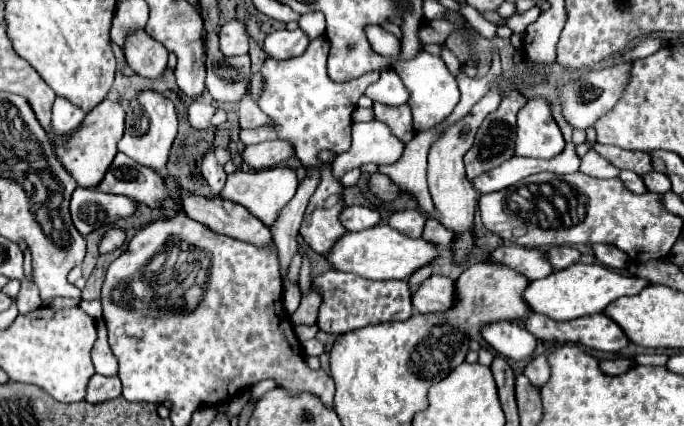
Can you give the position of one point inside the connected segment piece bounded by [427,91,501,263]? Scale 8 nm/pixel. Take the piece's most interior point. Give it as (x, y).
(455, 200)

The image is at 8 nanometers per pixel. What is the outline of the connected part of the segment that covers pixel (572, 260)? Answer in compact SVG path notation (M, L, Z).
M551 247L549 249L549 261L553 269L567 269L579 261L581 253L575 247Z

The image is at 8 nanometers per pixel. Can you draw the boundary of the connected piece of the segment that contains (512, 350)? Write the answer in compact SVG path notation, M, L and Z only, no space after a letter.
M497 321L481 327L483 339L499 353L511 359L527 359L535 351L537 339L521 325Z

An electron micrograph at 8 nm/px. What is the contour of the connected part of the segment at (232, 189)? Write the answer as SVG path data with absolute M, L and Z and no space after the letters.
M273 167L273 169L259 169L259 171L235 171L227 175L227 181L219 195L223 199L231 199L243 207L247 207L255 217L259 217L265 225L273 225L279 217L279 211L289 203L297 187L297 175L293 169L287 167Z

